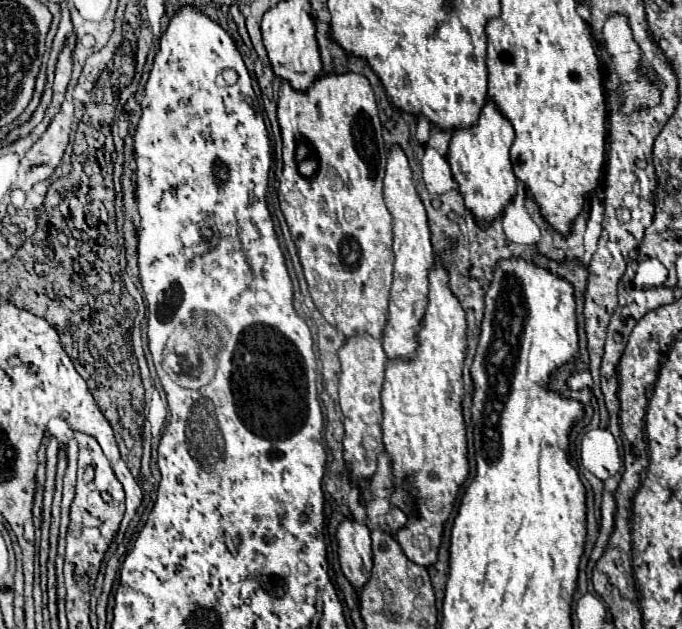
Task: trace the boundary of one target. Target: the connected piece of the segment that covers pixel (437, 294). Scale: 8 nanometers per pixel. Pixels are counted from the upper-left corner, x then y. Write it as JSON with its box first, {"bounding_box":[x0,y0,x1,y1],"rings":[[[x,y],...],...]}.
{"bounding_box":[381,266,469,568],"rings":[[[433,266],[429,274],[429,304],[423,318],[423,328],[419,332],[419,350],[417,358],[411,362],[389,362],[385,368],[385,384],[381,392],[383,400],[383,444],[387,456],[391,458],[393,472],[393,492],[391,504],[407,514],[407,524],[395,532],[395,540],[399,542],[403,554],[425,568],[437,562],[441,536],[447,518],[453,512],[453,504],[457,500],[459,488],[469,476],[467,462],[467,432],[463,418],[463,360],[467,350],[467,320],[459,300],[447,288],[447,272],[441,266]]]}

